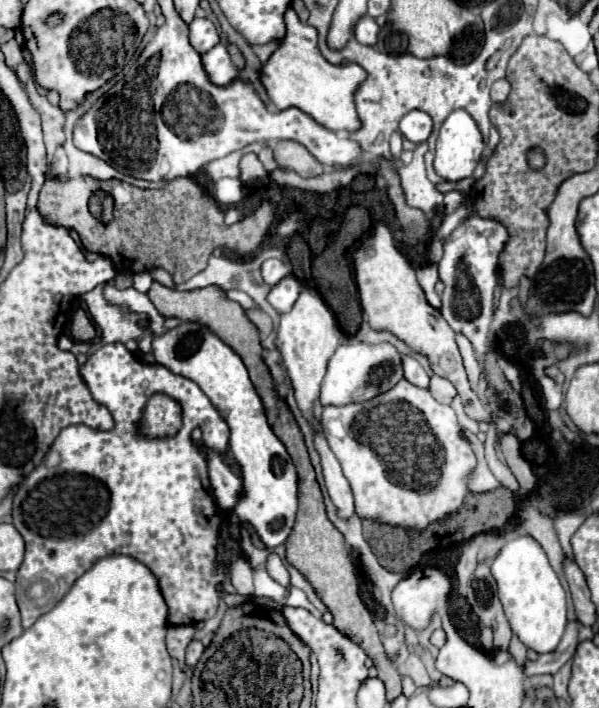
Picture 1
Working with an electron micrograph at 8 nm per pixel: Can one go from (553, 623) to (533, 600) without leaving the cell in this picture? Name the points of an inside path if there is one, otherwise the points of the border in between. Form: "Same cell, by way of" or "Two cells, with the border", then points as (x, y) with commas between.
Same cell, by way of (549, 607)

